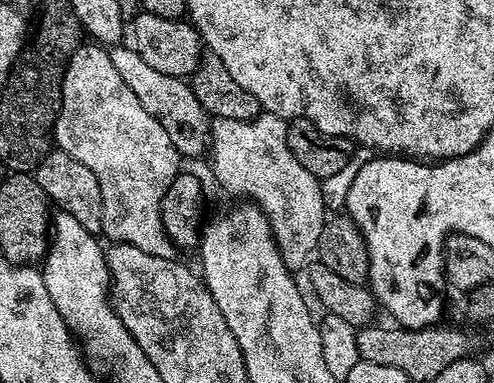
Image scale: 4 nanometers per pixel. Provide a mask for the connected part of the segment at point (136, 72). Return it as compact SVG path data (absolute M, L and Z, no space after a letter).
M116 46L111 49L112 61L118 69L118 74L122 74L122 82L134 90L138 102L142 102L142 107L152 115L158 118L162 125L162 130L166 130L170 142L174 142L174 150L180 153L181 157L205 155L206 149L210 144L210 117L204 112L195 97L191 83L187 79L162 74L154 70L142 59L142 54L138 54L135 47Z

